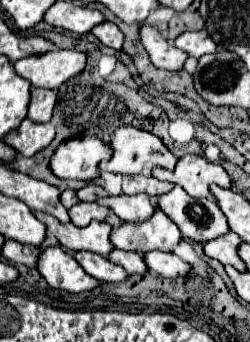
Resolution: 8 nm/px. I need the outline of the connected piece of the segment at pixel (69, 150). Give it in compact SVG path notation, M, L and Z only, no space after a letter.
M79 137L63 141L49 161L49 169L59 179L93 181L99 175L99 163L111 157L111 147L99 137Z

